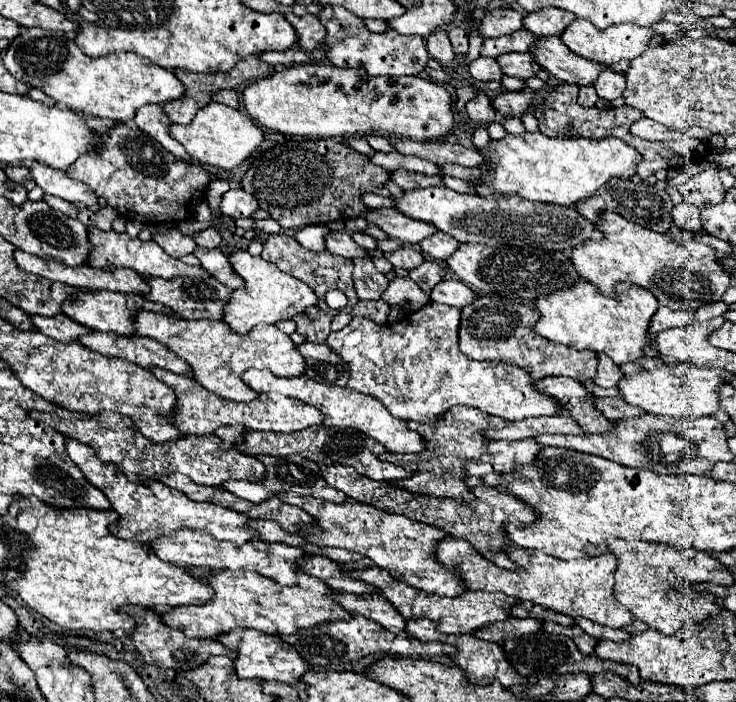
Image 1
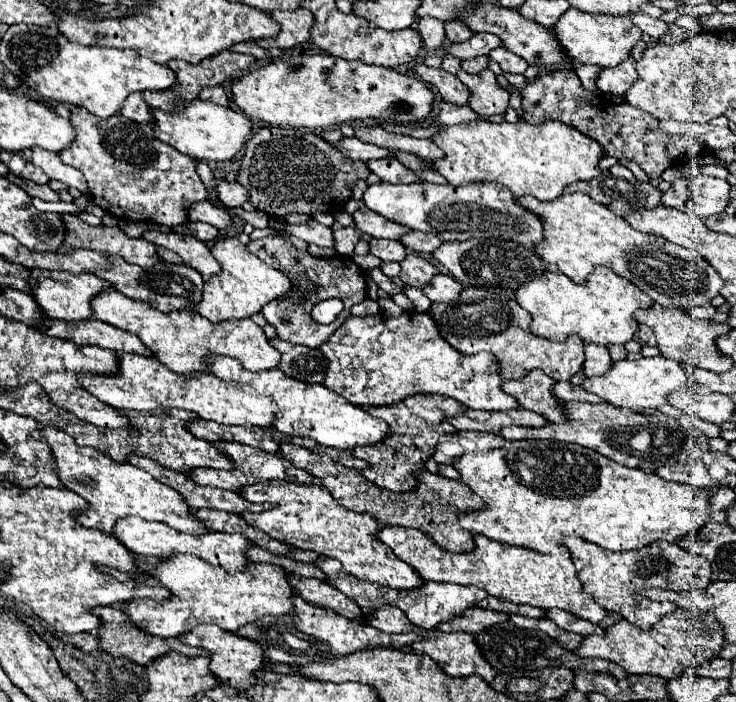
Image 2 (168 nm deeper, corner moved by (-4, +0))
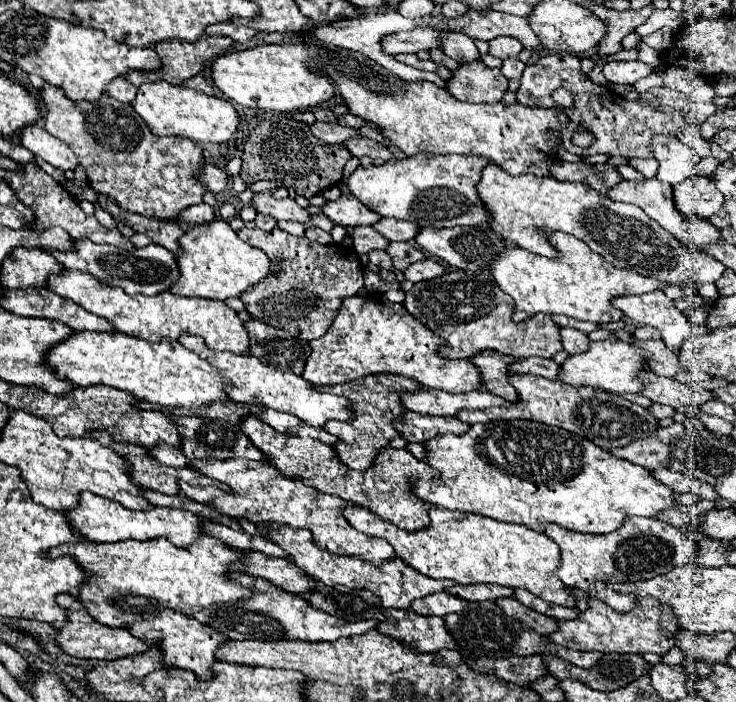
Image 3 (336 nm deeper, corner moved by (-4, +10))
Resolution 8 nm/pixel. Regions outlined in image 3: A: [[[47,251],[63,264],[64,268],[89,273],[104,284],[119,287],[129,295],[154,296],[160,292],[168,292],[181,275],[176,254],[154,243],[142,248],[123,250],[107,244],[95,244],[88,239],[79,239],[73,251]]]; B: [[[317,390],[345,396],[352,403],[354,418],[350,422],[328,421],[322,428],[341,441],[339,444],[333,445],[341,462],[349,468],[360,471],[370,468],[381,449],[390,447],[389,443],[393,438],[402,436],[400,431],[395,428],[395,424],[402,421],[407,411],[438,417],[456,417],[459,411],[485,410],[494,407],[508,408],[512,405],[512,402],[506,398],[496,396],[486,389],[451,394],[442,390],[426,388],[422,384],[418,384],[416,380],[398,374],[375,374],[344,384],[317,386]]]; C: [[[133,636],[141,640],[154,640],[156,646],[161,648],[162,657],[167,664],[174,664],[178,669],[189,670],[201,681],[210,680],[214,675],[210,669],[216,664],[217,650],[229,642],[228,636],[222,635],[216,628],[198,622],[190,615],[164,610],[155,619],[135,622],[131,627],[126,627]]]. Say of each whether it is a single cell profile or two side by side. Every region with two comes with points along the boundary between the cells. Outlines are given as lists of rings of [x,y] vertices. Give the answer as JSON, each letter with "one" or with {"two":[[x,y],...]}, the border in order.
{"A":"one","B":{"two":[[424,388],[404,392],[401,395],[401,404],[407,410]]},"C":"one"}

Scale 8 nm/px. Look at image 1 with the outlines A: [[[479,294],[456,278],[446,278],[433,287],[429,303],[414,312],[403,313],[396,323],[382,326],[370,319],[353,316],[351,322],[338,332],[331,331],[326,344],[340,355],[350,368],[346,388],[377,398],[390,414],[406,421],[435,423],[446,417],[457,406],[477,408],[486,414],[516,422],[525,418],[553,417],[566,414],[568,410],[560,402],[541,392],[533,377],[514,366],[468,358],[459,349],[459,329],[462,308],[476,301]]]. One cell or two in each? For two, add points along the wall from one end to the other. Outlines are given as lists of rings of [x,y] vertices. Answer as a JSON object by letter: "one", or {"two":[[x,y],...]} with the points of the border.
{"A":{"two":[[430,301],[452,305],[461,309]]}}

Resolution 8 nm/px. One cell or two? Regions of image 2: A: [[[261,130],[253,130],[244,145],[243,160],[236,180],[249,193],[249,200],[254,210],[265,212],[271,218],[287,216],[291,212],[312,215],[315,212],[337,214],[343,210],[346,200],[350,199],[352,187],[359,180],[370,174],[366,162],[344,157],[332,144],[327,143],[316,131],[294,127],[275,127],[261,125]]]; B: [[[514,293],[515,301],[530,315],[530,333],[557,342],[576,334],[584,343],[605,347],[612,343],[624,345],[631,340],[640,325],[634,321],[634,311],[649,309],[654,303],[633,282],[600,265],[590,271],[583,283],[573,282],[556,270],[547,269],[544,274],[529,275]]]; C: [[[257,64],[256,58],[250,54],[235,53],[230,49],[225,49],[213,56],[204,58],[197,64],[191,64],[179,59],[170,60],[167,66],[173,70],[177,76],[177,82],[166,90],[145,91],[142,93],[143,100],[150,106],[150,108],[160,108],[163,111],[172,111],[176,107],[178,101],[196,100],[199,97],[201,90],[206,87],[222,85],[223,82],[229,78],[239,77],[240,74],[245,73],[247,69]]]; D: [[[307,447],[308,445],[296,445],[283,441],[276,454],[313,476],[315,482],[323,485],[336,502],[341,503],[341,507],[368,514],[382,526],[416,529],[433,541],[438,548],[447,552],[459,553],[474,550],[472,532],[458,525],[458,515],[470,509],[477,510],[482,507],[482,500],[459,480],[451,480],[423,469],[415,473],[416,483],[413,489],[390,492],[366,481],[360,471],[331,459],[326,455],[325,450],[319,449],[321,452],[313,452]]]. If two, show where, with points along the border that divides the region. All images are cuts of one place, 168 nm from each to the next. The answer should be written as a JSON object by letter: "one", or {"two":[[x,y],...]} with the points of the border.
{"A":"one","B":"one","C":"one","D":"one"}

